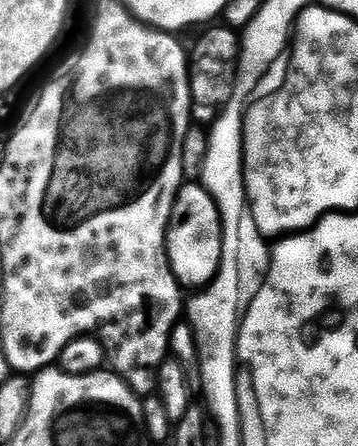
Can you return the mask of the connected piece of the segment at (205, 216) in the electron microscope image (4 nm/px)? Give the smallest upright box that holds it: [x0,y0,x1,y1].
[166,183,222,291]

